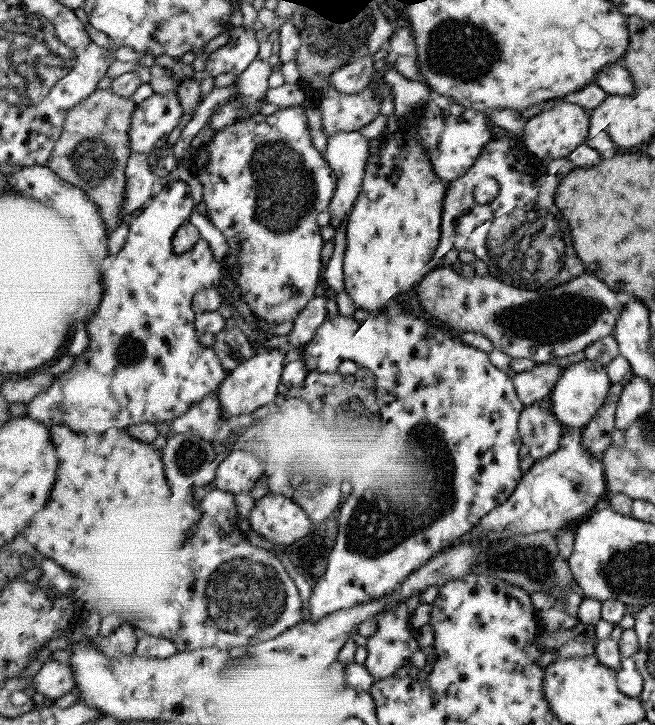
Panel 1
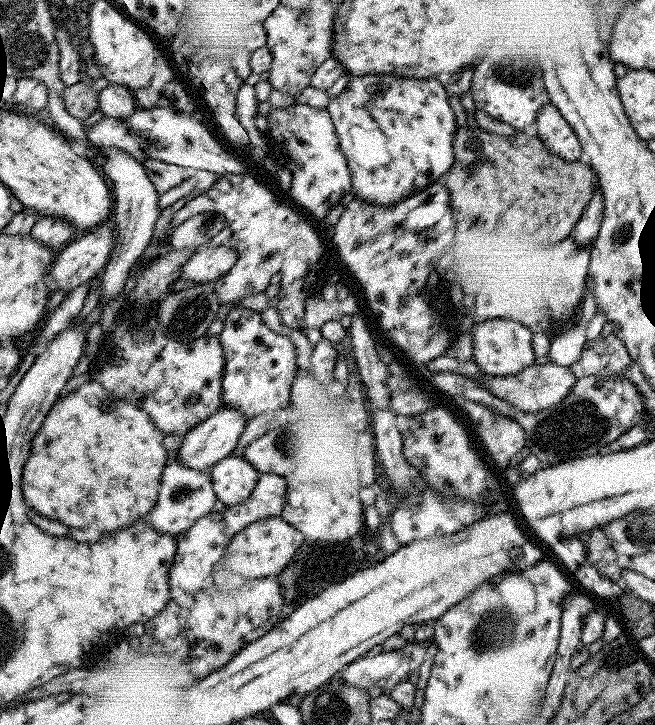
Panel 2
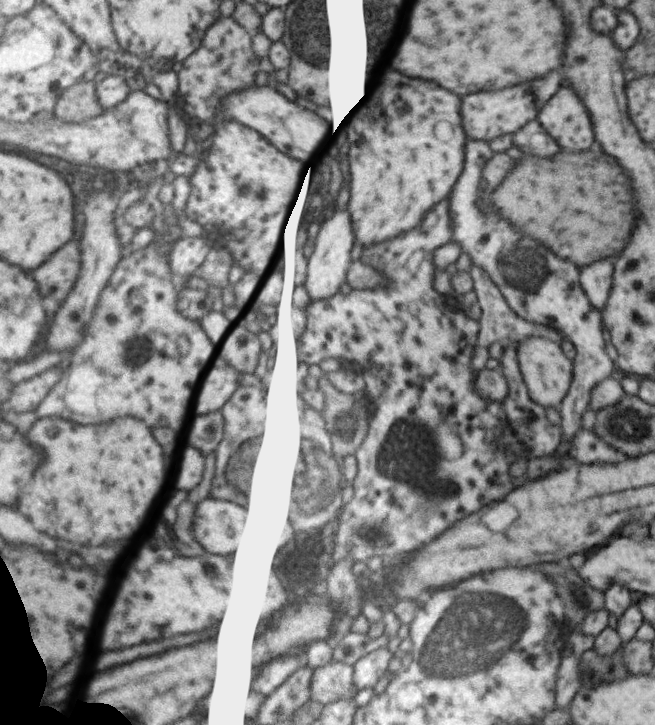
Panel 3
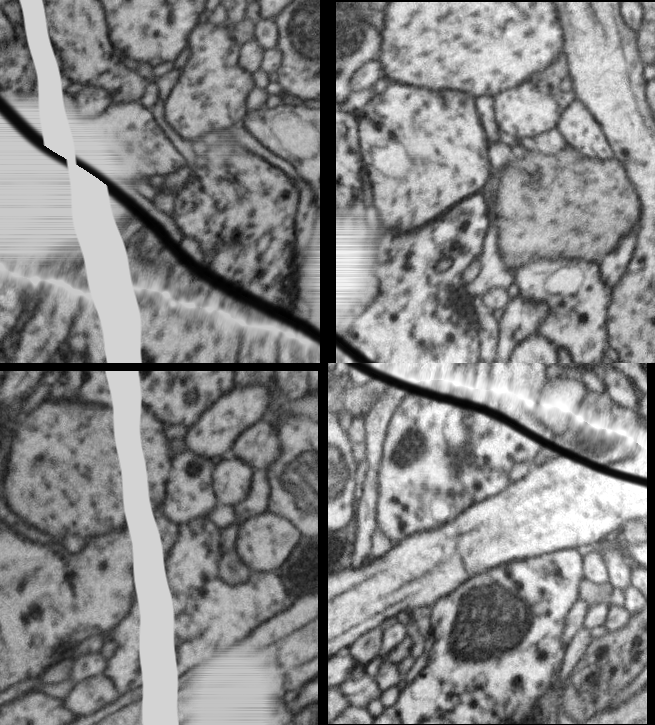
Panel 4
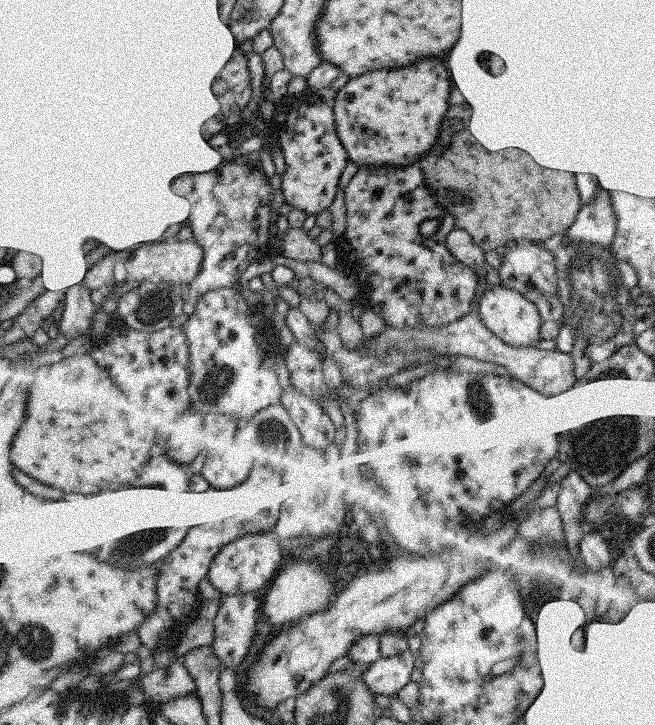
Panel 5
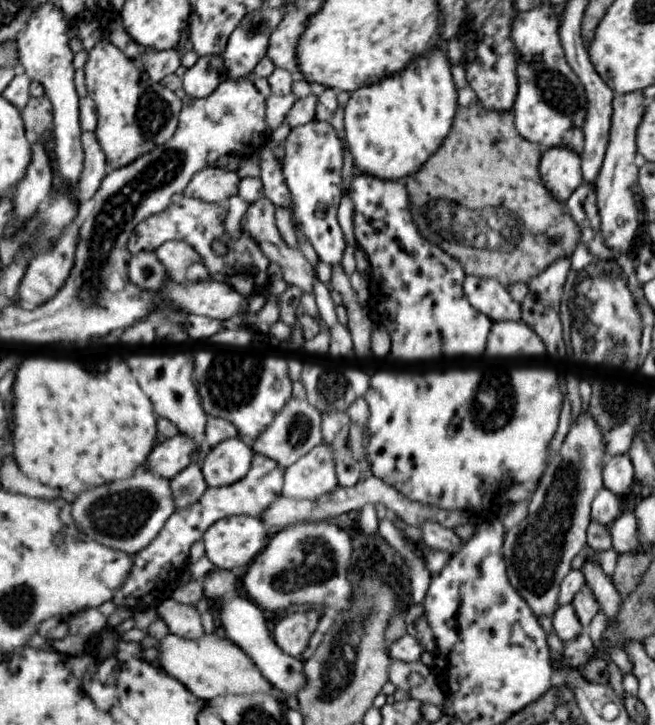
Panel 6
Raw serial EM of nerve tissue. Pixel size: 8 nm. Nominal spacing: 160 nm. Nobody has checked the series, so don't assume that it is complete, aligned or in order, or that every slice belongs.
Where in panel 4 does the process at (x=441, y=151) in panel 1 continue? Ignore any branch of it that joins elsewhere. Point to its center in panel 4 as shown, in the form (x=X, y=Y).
(x=536, y=107)

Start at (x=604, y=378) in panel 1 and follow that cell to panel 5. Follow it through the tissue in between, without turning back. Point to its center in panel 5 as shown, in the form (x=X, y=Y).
(x=516, y=319)

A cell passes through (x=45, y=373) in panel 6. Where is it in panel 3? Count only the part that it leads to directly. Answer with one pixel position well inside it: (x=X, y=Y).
(x=100, y=485)

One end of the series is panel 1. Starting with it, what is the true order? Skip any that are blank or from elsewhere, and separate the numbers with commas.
1, 3, 4, 2, 5, 6

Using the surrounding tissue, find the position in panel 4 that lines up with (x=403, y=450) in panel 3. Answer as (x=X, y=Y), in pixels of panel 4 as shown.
(x=416, y=441)

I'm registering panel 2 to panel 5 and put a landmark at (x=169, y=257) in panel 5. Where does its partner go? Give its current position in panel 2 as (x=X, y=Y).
(x=199, y=265)

